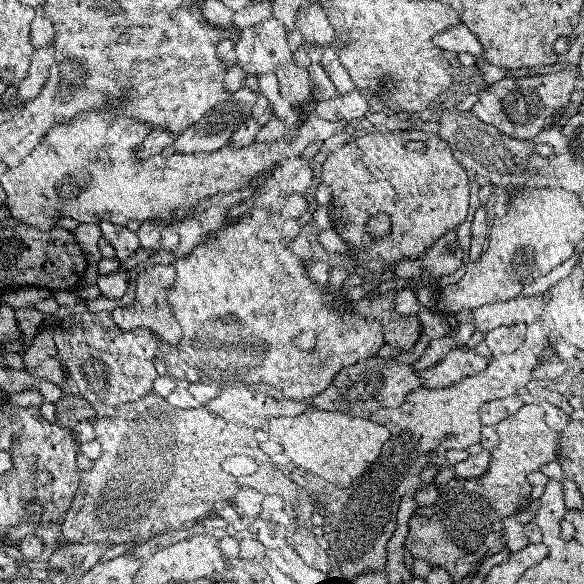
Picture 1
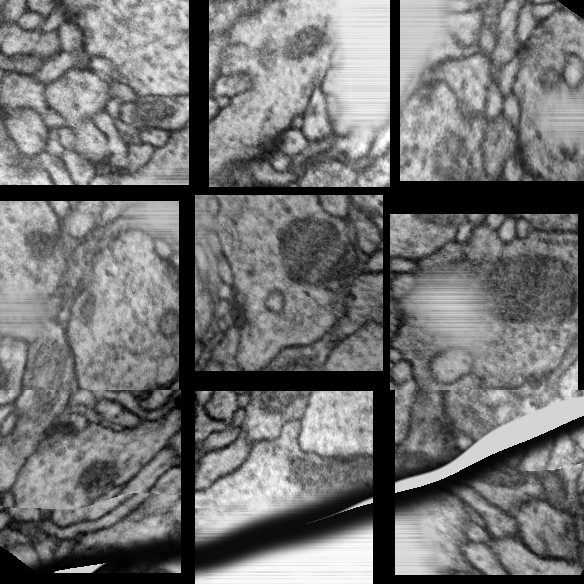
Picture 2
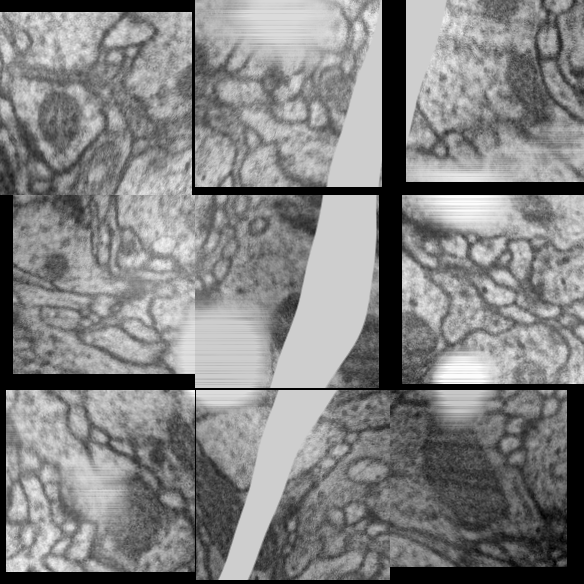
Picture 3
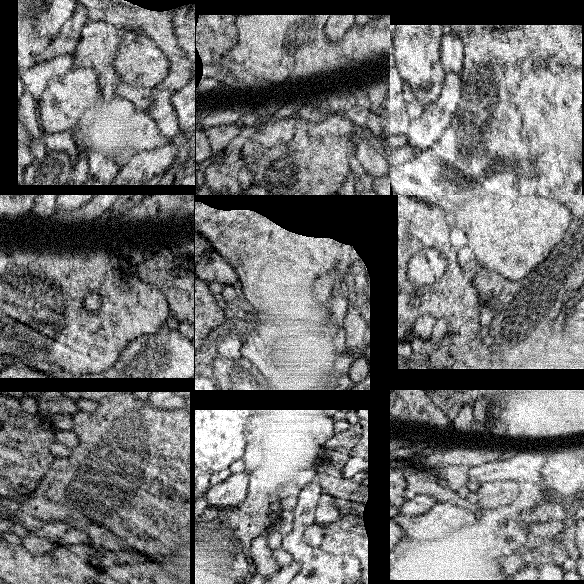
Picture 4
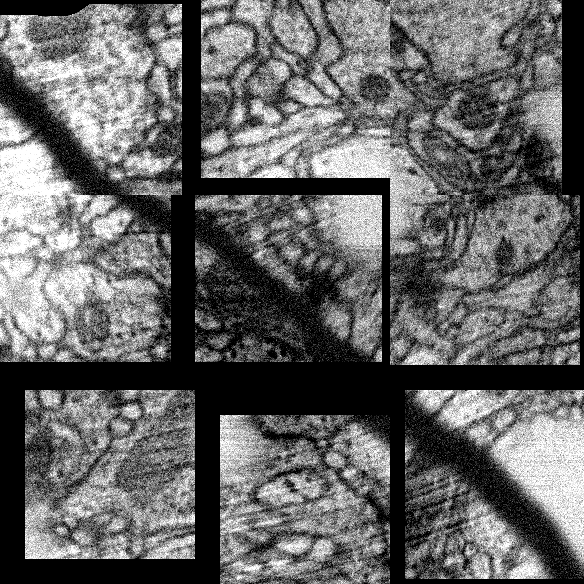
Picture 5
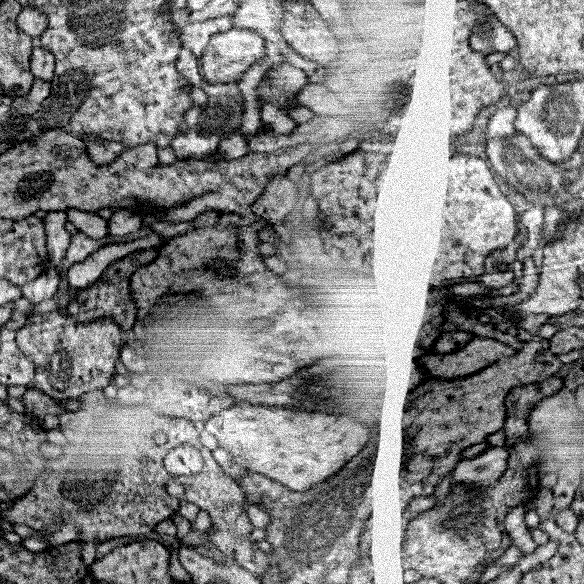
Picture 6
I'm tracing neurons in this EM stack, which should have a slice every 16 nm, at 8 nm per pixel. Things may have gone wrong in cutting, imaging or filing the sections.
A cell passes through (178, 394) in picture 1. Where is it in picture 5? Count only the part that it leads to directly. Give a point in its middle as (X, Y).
(201, 355)

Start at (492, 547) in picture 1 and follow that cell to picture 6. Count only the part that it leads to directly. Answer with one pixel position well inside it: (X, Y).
(451, 542)

